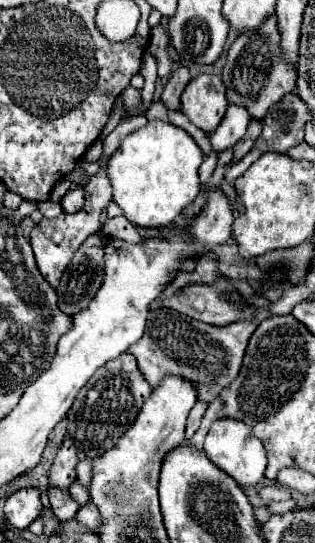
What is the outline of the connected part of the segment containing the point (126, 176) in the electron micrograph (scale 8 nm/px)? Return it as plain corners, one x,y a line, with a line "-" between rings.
152,120
148,126
124,138
108,162
114,202
132,224
142,228
168,226
178,220
184,208
190,206
200,194
202,184
198,168
202,162
204,154
188,132
170,122

